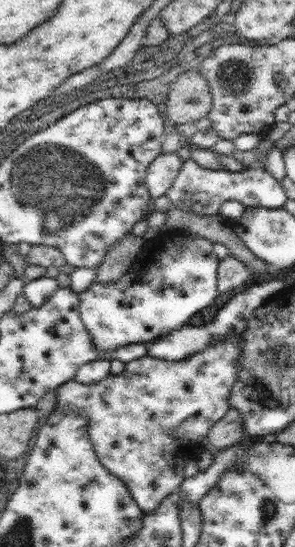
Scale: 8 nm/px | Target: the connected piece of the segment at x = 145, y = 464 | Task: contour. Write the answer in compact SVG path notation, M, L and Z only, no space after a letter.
M242 333L219 342L215 340L213 346L207 346L205 350L182 362L165 361L147 354L125 363L122 374L111 373L91 386L80 384L74 379L69 380L56 390L57 403L54 411L87 416L89 437L99 462L127 485L131 497L144 514L154 513L179 489L186 478L185 463L191 458L199 458L207 445L208 430L230 409L229 398L240 370L241 339Z

